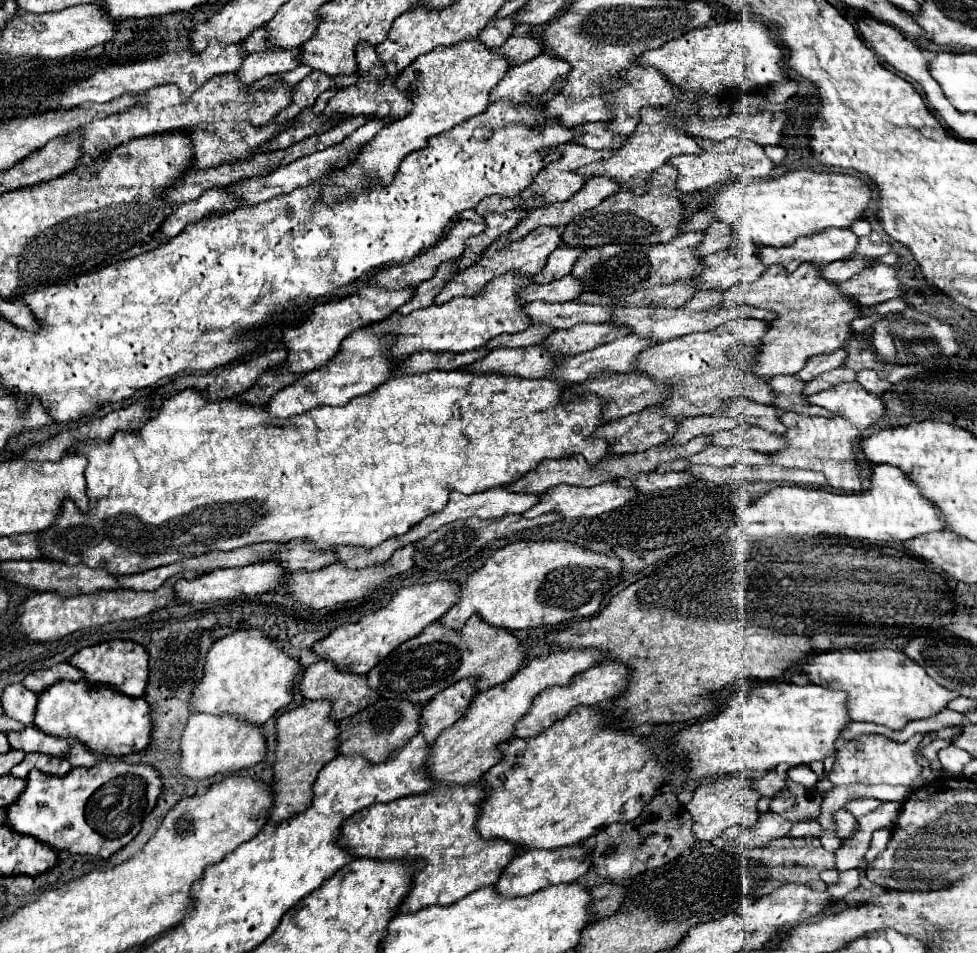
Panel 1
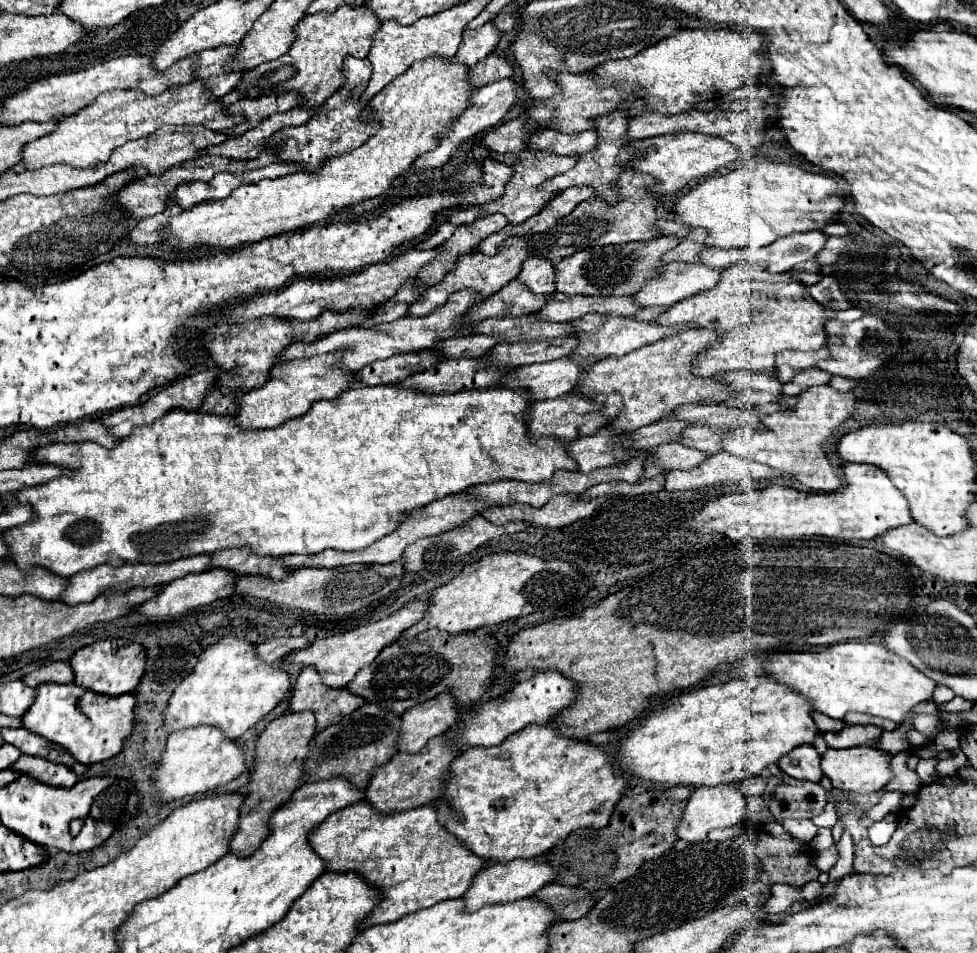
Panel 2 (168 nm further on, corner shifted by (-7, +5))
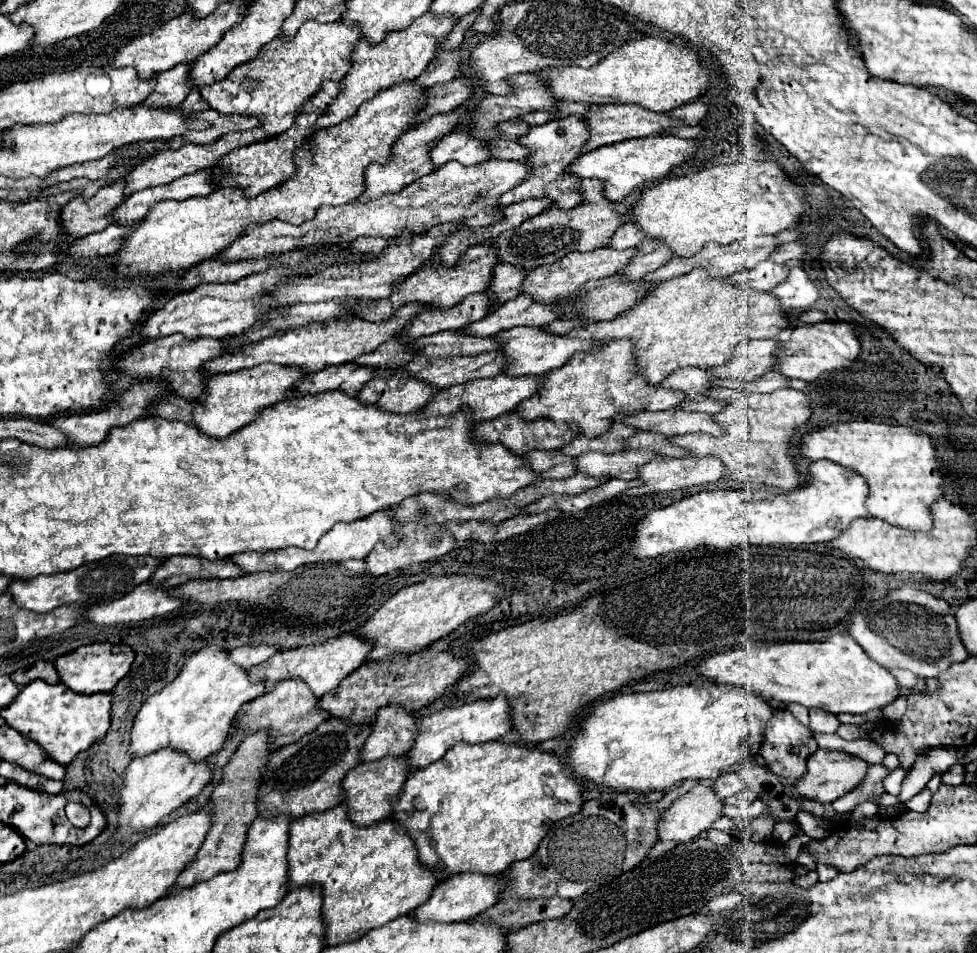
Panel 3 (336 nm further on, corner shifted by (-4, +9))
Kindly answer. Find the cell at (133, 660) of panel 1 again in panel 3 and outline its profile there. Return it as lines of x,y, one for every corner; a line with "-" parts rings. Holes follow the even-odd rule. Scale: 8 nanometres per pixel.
89,644
81,646
69,654
63,654
55,660
55,668
61,676
61,682
79,694
95,694
95,692
111,692
115,684
129,672
135,660
135,652
127,644

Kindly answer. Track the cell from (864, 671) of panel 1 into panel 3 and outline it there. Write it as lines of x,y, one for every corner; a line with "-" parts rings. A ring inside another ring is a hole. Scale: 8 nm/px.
838,628
817,634
817,638
807,642
739,646
701,660
697,670
717,684
747,686
767,700
799,702
805,708
823,708
833,714
883,710
899,696
895,676
871,660
849,634
841,633

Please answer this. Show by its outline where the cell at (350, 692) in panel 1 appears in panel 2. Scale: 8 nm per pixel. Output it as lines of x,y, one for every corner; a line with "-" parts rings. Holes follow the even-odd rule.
304,668
292,686
292,698
288,700
290,712
314,712
316,730
324,730
338,724
344,716
352,714
364,704
362,698
350,694
346,688
332,690
326,688
314,672
314,668

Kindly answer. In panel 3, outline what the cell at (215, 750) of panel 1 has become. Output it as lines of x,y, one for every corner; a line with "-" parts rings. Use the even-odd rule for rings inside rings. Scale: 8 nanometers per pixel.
165,746
153,754
133,758
123,774
125,788
119,794
119,834
117,838
127,838
135,830
157,826
163,816
179,808
189,798
197,796
213,778
213,768
205,760
193,762
185,752

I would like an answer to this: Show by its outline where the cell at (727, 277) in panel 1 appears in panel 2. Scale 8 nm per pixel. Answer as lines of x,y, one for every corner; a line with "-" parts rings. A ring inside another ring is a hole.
672,262
662,268
662,274
640,288
632,300
642,308
652,306
672,306
688,296
694,296
702,290
716,286
720,270
712,270
704,264
688,264
688,262

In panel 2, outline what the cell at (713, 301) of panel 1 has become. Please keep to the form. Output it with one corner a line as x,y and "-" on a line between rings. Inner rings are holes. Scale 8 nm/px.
655,306
652,308
641,308
637,313
632,316
636,320
641,321
654,321
662,312
665,312
667,307
664,306

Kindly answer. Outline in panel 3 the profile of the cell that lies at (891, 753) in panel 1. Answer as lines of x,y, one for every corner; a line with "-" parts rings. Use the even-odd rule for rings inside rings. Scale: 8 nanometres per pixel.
819,748
815,754
809,756
807,760
807,776
803,776
803,780
795,786
797,794
803,798
813,798
817,802
833,802
837,798
841,798
843,794
851,792
855,786
859,786
867,774
869,764
853,754
847,752
837,752
837,750
823,750

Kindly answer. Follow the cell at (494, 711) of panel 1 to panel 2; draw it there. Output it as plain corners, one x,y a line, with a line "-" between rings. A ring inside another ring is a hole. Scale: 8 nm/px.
436,736
434,740
430,740
428,748
422,748
422,752
418,754
396,752
392,760
386,762
386,766
376,768
370,784
364,790
364,800
368,800
380,814
392,814
398,810
410,810
430,804
442,794
442,778
448,772
448,766
456,758
456,754
460,754
460,750
456,750
454,742
444,736

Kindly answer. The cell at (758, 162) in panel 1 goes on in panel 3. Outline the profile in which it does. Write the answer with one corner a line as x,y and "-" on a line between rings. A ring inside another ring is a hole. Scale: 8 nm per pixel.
649,136
635,138
617,144
609,144
587,154
581,154
579,160
571,164
571,174
581,178
599,178
605,180
605,196
613,202
621,202
631,192
641,190
643,184
651,184
655,180
665,178
673,168
681,166
685,160
693,158
699,152
697,140
685,140
677,136

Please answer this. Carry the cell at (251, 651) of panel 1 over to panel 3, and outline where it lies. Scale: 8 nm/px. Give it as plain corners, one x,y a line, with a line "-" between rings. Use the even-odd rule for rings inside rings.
207,646
185,662
179,676
167,684
167,688
149,696
143,704
135,716
129,752
137,758
171,746
185,750
193,760
203,760
223,748
243,704
249,704
263,694
265,682
251,682
247,672
231,660
225,648

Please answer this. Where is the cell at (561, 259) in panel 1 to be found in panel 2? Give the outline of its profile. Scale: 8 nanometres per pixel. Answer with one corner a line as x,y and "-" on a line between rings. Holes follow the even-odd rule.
526,258
522,262
522,270
518,274
518,282
526,284
534,294
552,294
554,288
554,266
550,260
542,258

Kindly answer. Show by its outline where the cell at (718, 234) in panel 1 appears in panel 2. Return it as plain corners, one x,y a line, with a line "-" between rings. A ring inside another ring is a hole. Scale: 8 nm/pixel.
694,228
688,236
684,236
680,240
680,244
676,248
666,252
662,262
664,264
668,264
668,262
696,262
700,250
704,248
704,238
706,238
706,230

